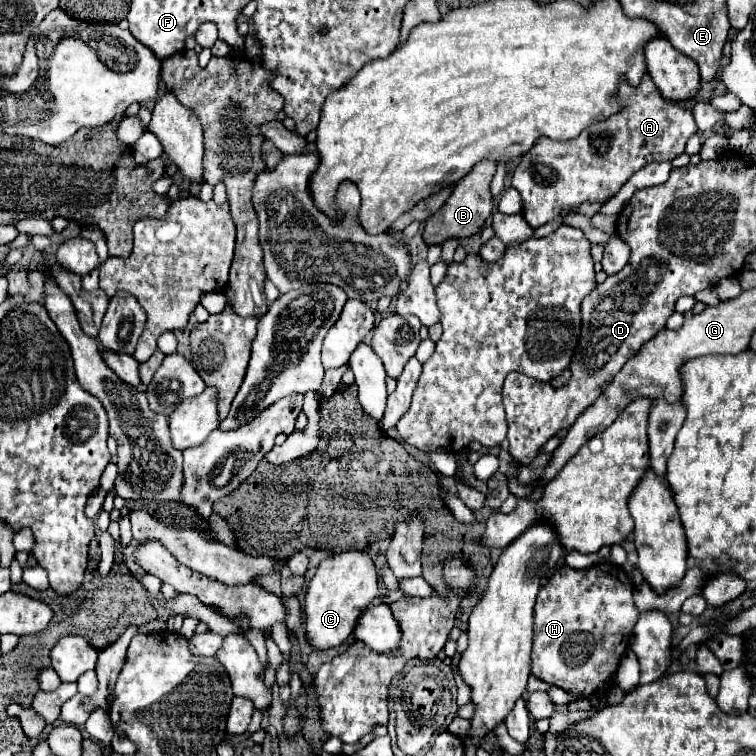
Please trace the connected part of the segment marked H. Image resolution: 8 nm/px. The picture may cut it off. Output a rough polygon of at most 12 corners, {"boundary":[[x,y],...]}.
{"boundary":[[612,563],[560,567],[534,607],[532,675],[606,695],[638,613]]}

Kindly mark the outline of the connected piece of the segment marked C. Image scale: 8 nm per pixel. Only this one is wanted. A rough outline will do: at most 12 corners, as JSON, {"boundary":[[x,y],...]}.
{"boundary":[[364,551],[320,561],[306,585],[304,639],[342,645],[378,597]]}

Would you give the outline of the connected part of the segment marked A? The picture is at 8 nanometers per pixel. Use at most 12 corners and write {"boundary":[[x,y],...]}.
{"boundary":[[648,75],[620,113],[538,139],[512,173],[530,227],[612,197],[698,133]]}

